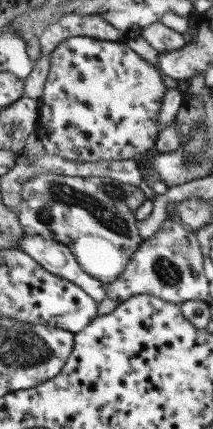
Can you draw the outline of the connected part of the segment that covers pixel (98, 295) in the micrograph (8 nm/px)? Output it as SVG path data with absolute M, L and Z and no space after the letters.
M24 234L19 240L19 249L31 255L45 270L68 282L74 282L99 304L107 296L107 286L83 270L76 256L65 243L53 239L42 238L40 235Z

